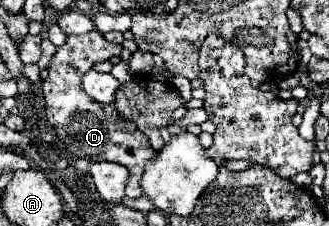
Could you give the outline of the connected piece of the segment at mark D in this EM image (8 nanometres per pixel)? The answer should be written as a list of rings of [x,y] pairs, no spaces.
[[[98,31],[86,35],[70,35],[62,47],[58,47],[56,55],[48,65],[48,77],[42,81],[46,119],[50,127],[56,131],[60,141],[76,155],[88,161],[112,161],[120,163],[130,171],[130,179],[126,185],[126,195],[136,199],[142,195],[140,179],[144,173],[146,161],[150,161],[156,151],[150,147],[150,141],[144,133],[140,133],[130,121],[120,121],[114,115],[112,105],[102,105],[92,101],[82,91],[84,73],[96,63],[106,61],[114,55],[120,55],[122,45],[110,43]]]

